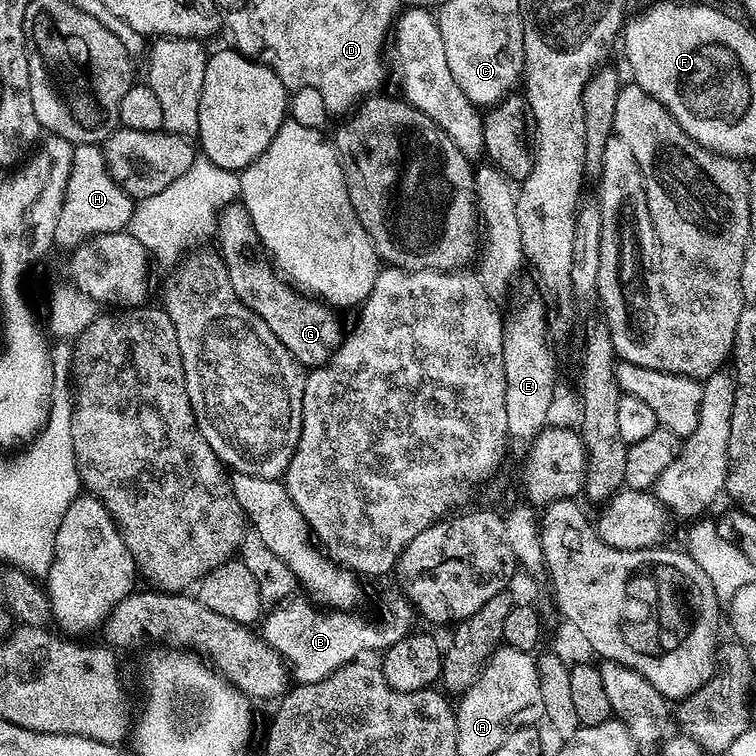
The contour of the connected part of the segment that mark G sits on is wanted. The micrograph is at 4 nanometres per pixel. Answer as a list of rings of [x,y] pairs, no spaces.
[[[243,203],[230,204],[219,215],[219,240],[218,256],[230,274],[230,286],[234,286],[234,294],[238,294],[240,301],[262,318],[266,326],[270,326],[270,334],[274,334],[274,338],[290,350],[297,364],[311,370],[327,362],[336,353],[342,339],[342,328],[340,332],[340,324],[336,321],[337,313],[322,302],[306,299],[277,275],[261,249],[260,239],[256,237]]]

